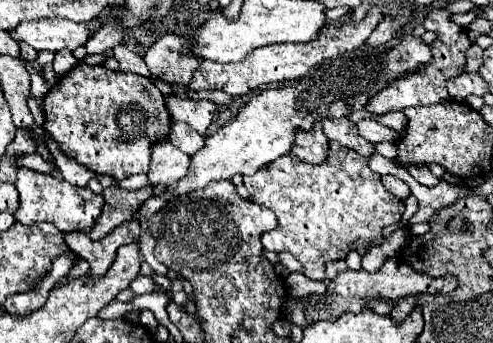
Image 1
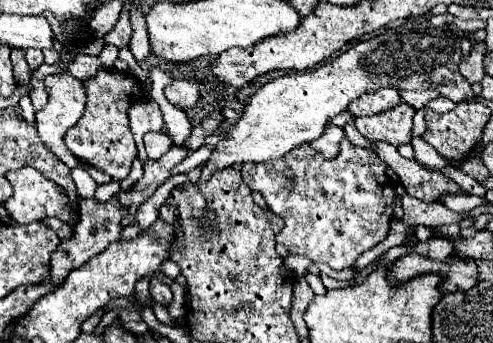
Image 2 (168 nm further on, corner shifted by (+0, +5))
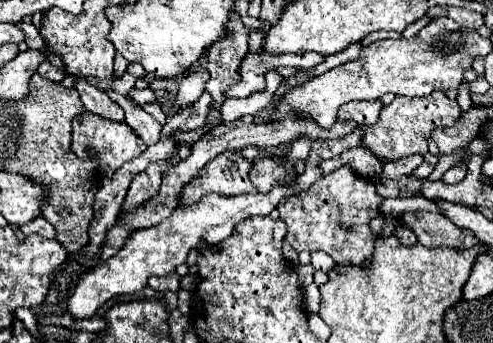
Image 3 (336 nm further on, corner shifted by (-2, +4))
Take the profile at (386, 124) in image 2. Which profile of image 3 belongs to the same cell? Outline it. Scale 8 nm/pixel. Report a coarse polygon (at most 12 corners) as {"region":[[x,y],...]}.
{"region":[[395,96],[365,126],[381,160],[427,154],[427,138],[461,116],[457,100]]}

